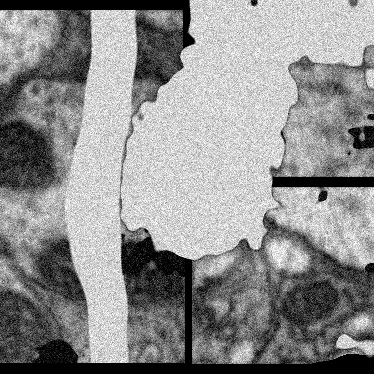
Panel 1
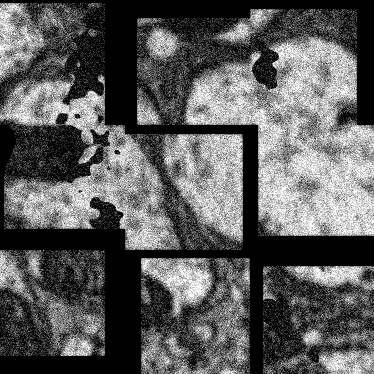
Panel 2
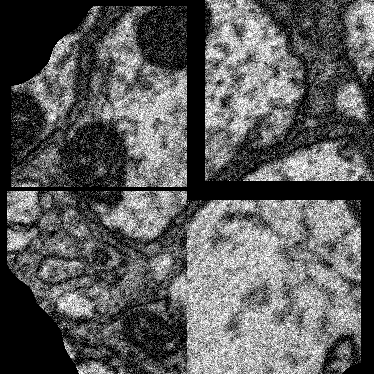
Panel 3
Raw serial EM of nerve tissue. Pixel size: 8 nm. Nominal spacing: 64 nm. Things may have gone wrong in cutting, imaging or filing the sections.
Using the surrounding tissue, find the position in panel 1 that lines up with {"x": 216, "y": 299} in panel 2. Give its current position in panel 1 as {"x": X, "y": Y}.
{"x": 238, "y": 269}

